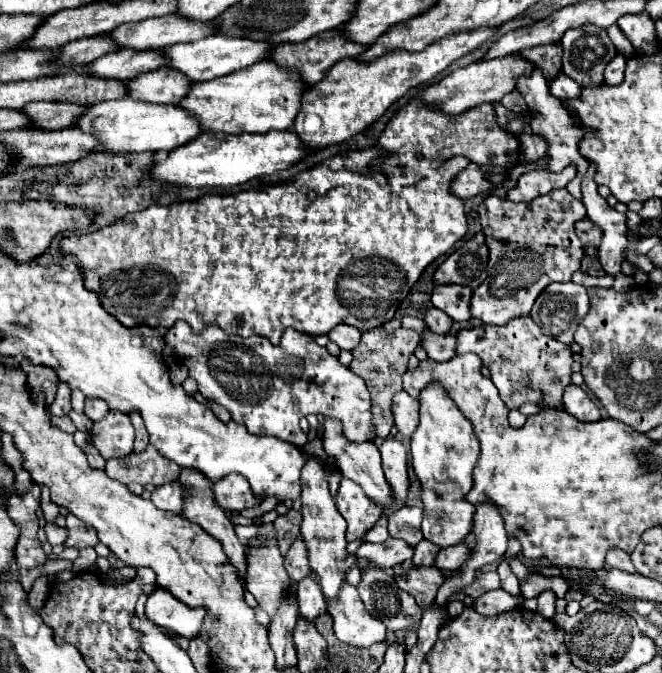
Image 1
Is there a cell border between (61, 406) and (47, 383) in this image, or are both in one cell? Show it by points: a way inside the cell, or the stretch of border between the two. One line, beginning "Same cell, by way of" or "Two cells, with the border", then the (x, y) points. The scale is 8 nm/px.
Two cells, with the border (48, 405), (51, 405), (53, 403), (53, 400), (55, 399), (58, 390), (58, 385), (60, 383)

